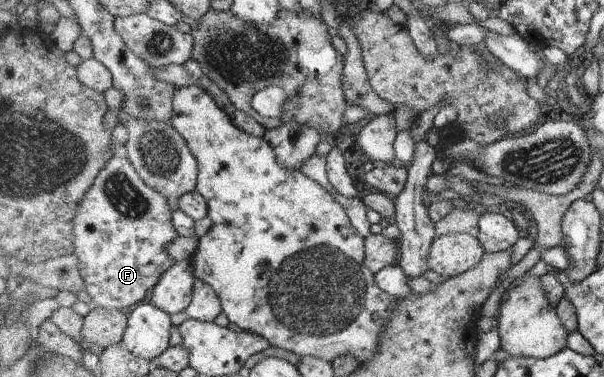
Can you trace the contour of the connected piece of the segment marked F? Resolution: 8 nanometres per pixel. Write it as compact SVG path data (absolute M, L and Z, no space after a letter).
M112 158L74 213L75 255L94 306L121 310L149 300L152 290L177 263L171 253L172 247L181 237L175 223L177 209L174 199L144 181L130 158Z

